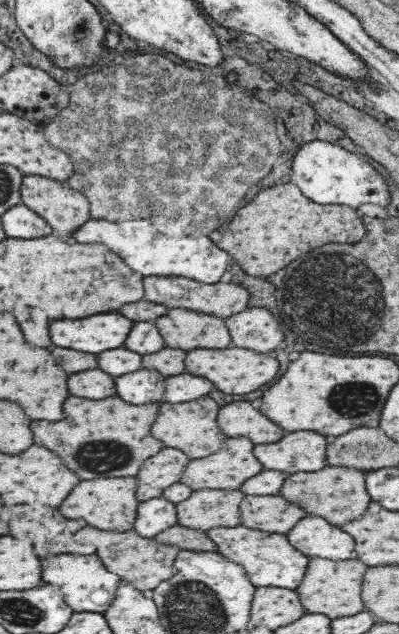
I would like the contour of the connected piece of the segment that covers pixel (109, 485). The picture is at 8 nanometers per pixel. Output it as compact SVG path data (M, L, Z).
M109 477L109 479L95 479L95 481L81 481L73 493L61 503L59 511L67 519L83 517L91 527L97 529L117 529L129 531L133 529L135 515L137 515L137 479L135 477Z

